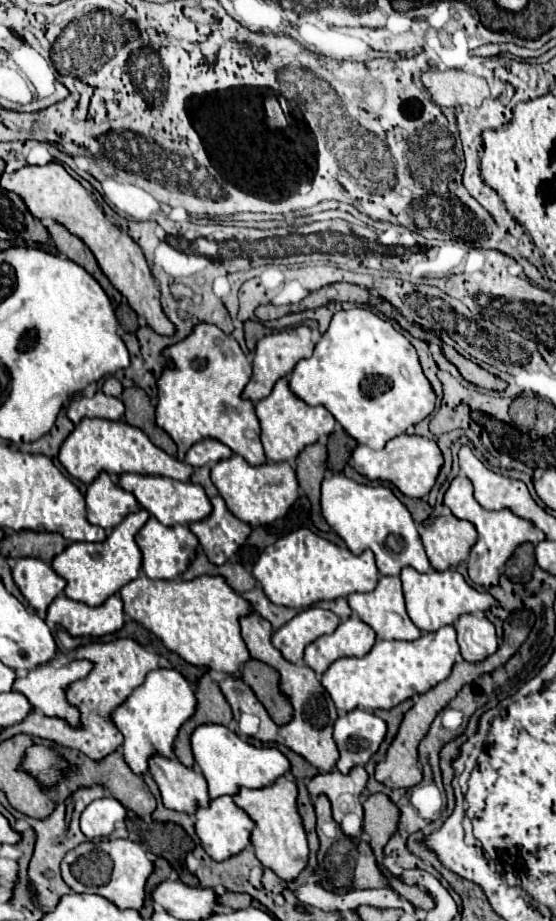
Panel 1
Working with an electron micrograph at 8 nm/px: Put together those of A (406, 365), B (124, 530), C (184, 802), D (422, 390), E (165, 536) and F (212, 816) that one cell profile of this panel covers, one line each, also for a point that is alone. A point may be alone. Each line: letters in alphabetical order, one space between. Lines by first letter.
A D
B
C
E
F

